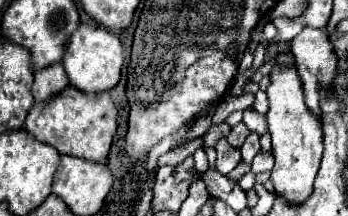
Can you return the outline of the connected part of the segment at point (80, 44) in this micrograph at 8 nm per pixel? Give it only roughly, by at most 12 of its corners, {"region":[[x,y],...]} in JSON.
{"region":[[80,22],[62,62],[74,88],[112,90],[124,64],[110,30]]}

